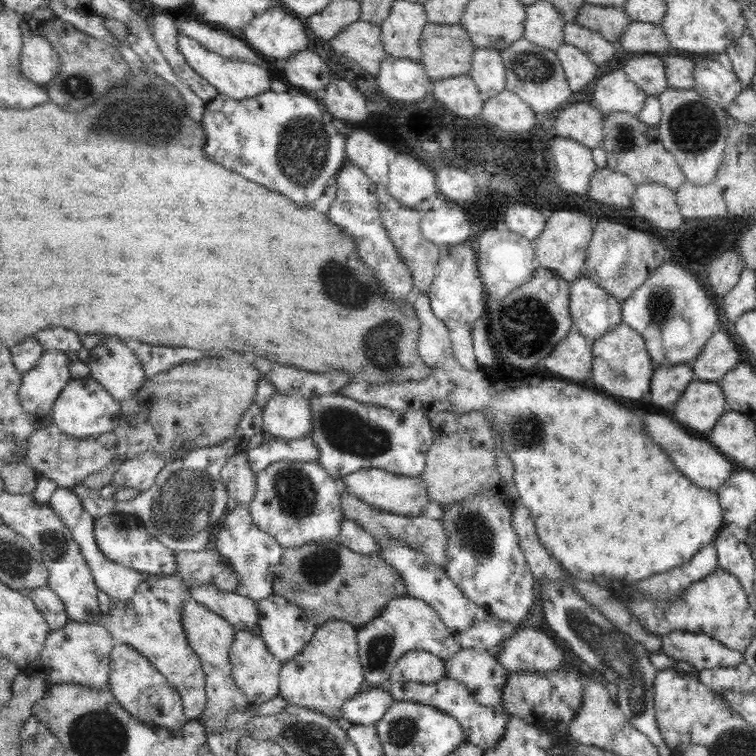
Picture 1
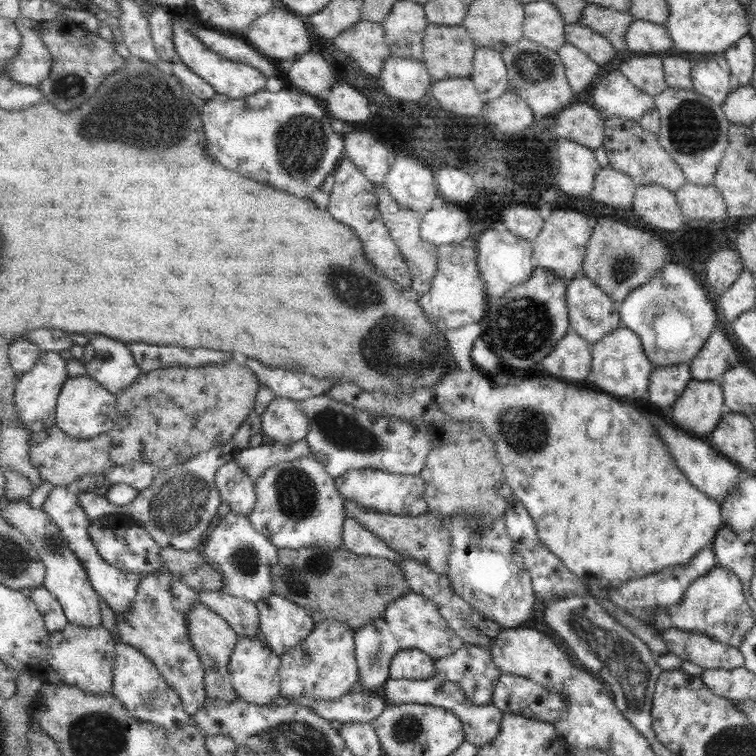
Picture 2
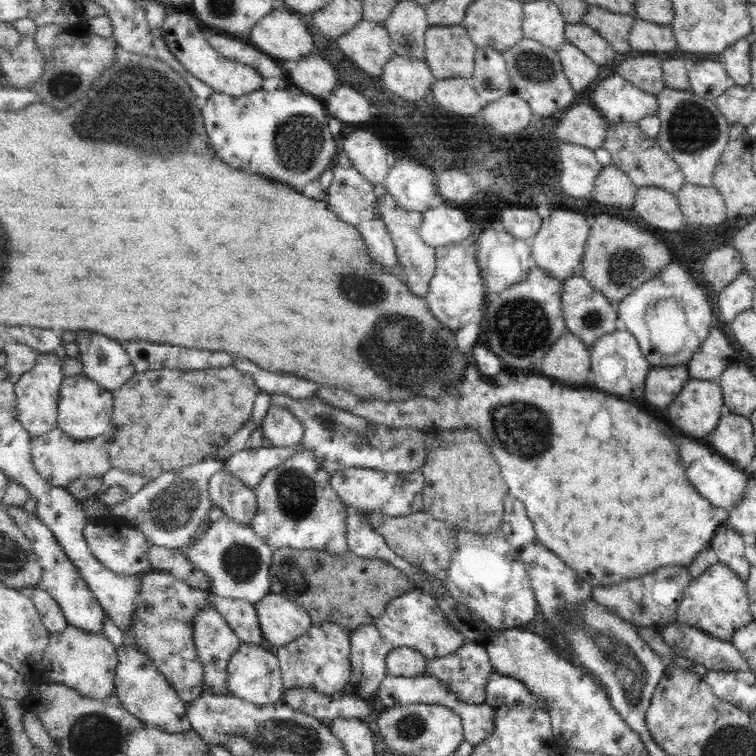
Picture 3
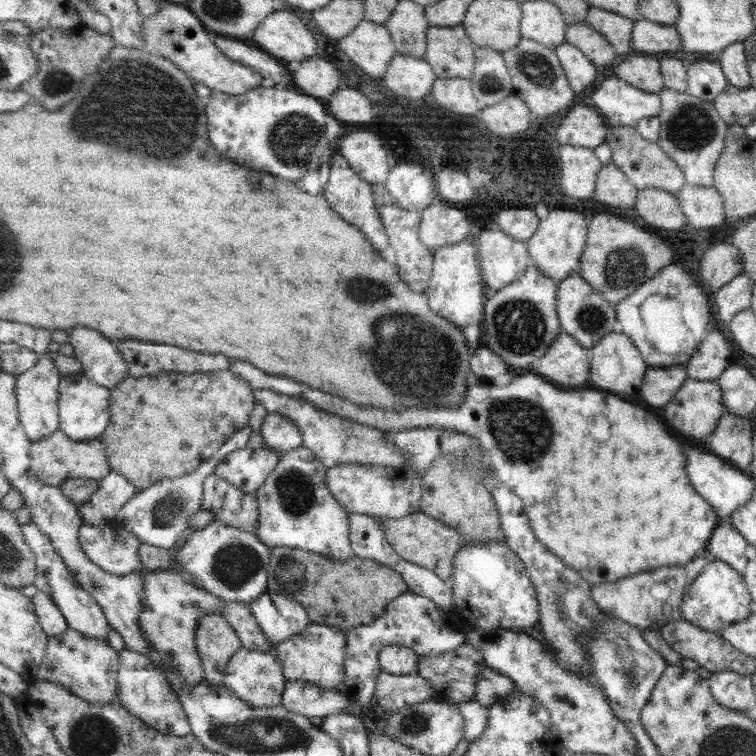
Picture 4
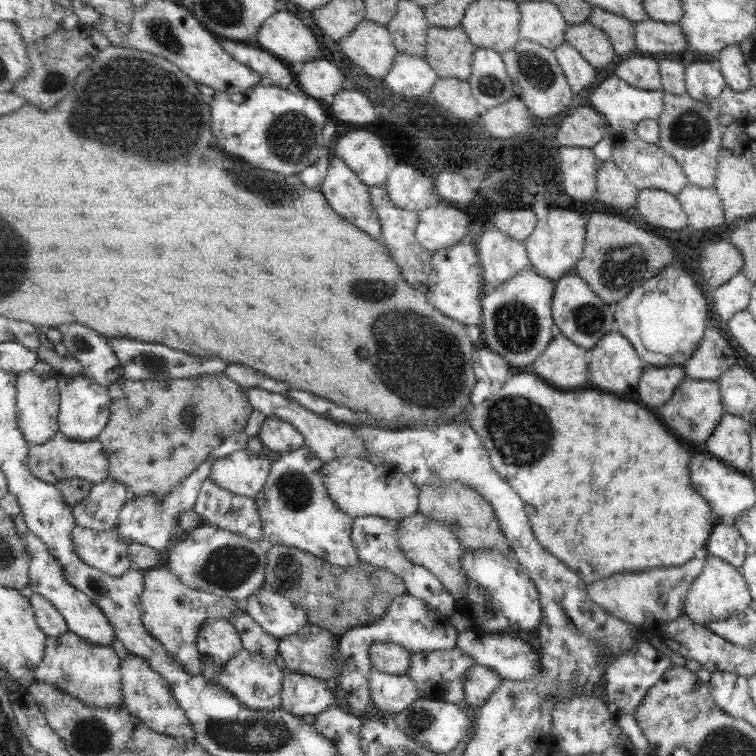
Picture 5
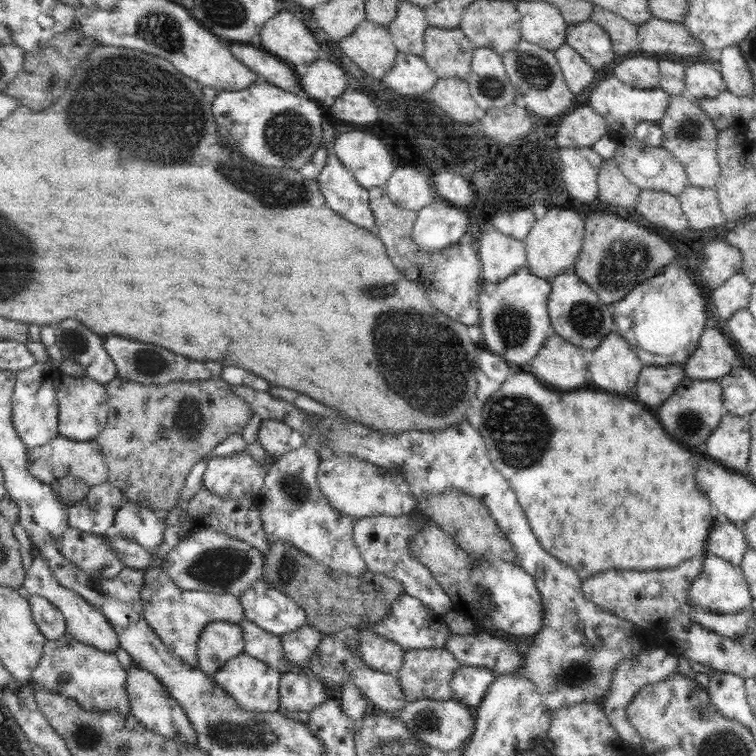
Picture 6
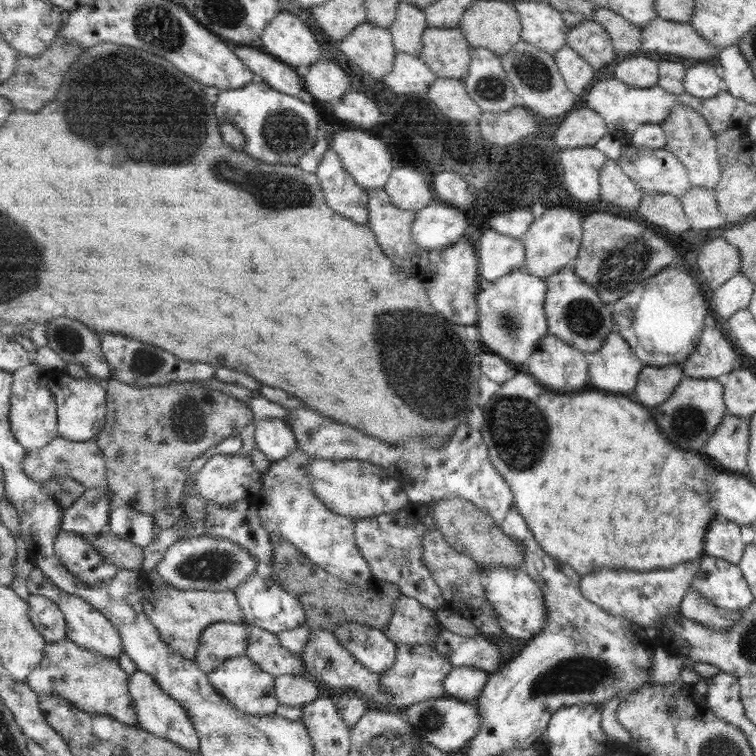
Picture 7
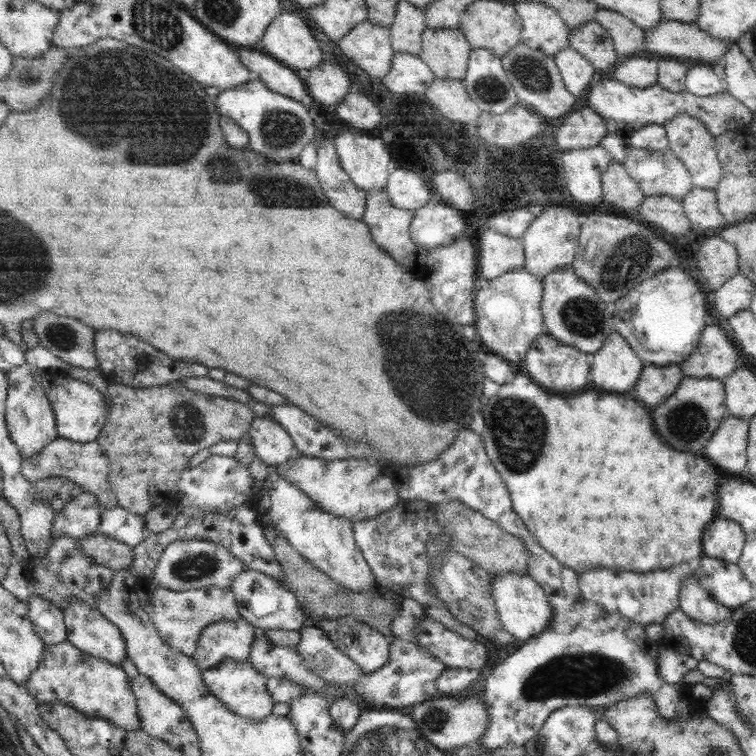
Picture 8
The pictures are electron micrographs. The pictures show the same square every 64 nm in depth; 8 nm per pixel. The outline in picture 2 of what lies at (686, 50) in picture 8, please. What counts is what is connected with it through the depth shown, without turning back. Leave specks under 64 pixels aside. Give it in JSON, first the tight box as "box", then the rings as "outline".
{"box":[626,20,671,54],"outline":[[[634,20],[626,30],[626,45],[635,54],[661,54],[661,50],[671,48],[671,38],[667,29],[651,21]]]}

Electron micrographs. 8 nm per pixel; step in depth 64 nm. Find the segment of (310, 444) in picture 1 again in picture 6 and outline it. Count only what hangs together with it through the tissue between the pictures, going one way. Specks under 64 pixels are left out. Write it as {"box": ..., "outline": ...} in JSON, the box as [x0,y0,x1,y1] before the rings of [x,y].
{"box":[203,451,267,499],"outline":[[[245,451],[229,456],[213,457],[209,459],[207,473],[203,476],[203,487],[209,487],[209,491],[228,499],[243,498],[243,496],[256,499],[265,484],[267,474],[267,466],[257,462]]]}

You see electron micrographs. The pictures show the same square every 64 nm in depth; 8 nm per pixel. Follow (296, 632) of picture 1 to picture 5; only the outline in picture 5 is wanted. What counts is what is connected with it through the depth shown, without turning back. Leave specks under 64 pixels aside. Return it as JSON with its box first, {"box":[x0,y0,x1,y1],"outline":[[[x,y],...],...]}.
{"box":[243,583,310,640],"outline":[[[267,583],[257,594],[247,598],[243,608],[279,640],[301,631],[310,622],[306,609]]]}

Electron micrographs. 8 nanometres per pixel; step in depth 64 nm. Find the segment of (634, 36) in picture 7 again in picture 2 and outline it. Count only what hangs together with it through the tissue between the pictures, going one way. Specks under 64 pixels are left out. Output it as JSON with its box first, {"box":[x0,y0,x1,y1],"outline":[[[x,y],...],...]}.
{"box":[579,3,633,50],"outline":[[[588,3],[579,24],[602,33],[614,44],[615,50],[625,50],[626,30],[633,21],[629,12],[619,12],[615,9],[605,8],[593,3]]]}

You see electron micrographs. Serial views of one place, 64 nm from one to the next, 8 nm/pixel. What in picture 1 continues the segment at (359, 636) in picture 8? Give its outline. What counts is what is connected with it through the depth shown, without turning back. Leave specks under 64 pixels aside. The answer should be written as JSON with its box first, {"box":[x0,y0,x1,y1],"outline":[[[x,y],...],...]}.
{"box":[390,650,449,684],"outline":[[[414,650],[402,656],[391,674],[390,682],[433,684],[449,676],[448,666],[441,657],[431,652]]]}

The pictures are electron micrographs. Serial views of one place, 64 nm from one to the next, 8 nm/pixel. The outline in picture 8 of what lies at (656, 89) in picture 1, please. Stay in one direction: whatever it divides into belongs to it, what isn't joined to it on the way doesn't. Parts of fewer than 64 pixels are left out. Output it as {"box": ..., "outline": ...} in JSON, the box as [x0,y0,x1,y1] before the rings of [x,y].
{"box":[610,57,655,88],"outline":[[[626,57],[610,70],[611,78],[637,88],[655,85],[655,62],[653,58]]]}

